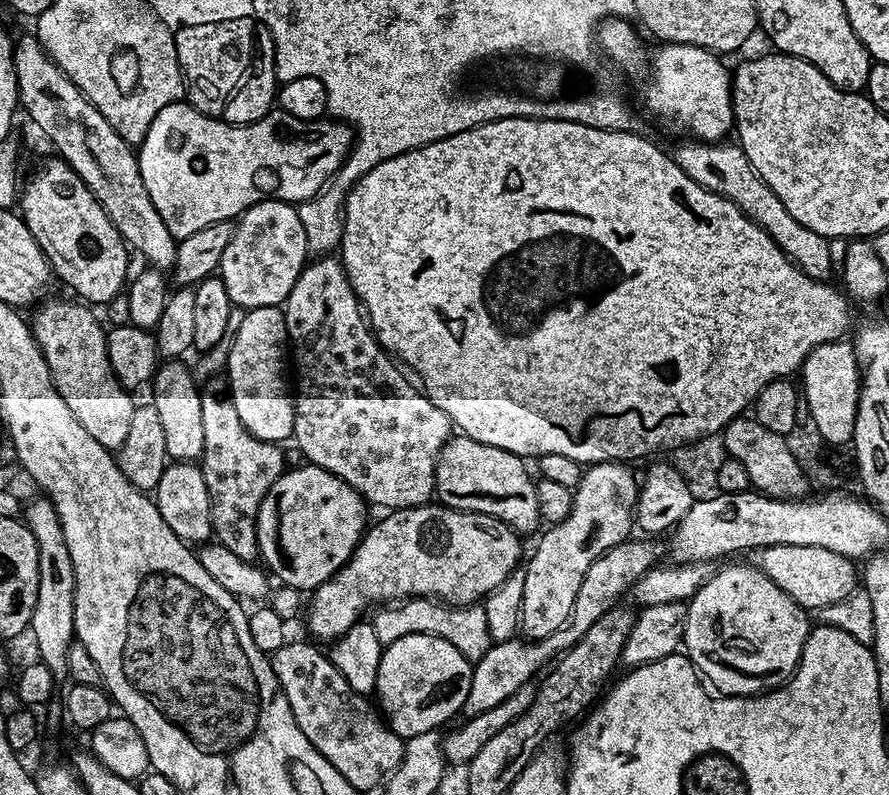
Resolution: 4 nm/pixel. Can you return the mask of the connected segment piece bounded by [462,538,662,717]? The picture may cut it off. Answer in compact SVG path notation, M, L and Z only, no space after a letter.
M636 539L623 540L618 546L606 550L606 554L599 556L594 562L594 566L590 566L590 570L586 570L586 578L582 578L582 586L578 589L578 598L574 602L572 617L564 627L541 640L517 638L517 640L504 640L501 644L500 641L493 643L492 648L486 650L486 654L482 654L482 658L473 663L470 694L462 709L465 717L477 716L486 710L494 710L502 702L506 702L506 698L510 698L510 694L514 694L514 690L533 683L537 679L536 671L544 663L547 665L567 652L573 644L579 642L582 634L586 634L586 630L590 630L590 626L594 626L594 622L598 622L598 618L602 618L602 614L617 607L623 601L620 599L631 593L638 578L645 576L654 567L657 563L656 555L662 552L661 545L659 548L652 541L655 539Z

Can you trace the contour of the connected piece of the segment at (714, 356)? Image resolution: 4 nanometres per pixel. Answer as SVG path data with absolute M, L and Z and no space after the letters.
M515 116L515 117L514 117L514 118L502 118L502 119L501 119L501 120L491 120L491 121L490 121L490 122L486 122L486 123L485 123L485 124L483 124L483 125L482 125L482 126L478 126L478 127L477 127L477 128L471 128L471 129L470 129L470 130L466 130L466 131L465 131L465 132L462 132L462 131L460 131L460 132L459 132L459 133L458 133L458 134L454 134L454 135L453 135L453 136L451 136L451 137L450 137L450 138L442 138L442 139L441 139L441 140L439 140L439 141L438 141L438 142L434 142L434 143L433 143L433 144L427 144L427 145L426 145L426 146L422 146L422 147L421 147L421 148L415 148L415 149L414 149L414 150L410 150L410 151L409 151L409 152L403 152L403 153L402 153L402 154L398 154L398 155L397 155L397 156L395 156L395 157L394 157L394 158L390 158L390 159L389 159L389 160L387 160L387 161L386 161L386 162L378 162L378 166L374 166L374 170L370 170L370 171L369 171L369 172L367 172L367 174L365 174L365 175L364 175L364 177L362 177L362 179L360 179L360 180L359 180L359 181L358 181L358 183L356 183L356 185L354 185L354 187L353 187L353 188L352 188L352 189L350 189L350 190L349 190L349 191L348 191L348 199L347 199L347 200L345 200L345 201L344 201L344 233L343 233L343 234L342 234L342 238L341 238L341 239L340 239L340 246L339 246L339 249L338 249L338 259L339 259L339 261L340 261L340 263L341 263L341 264L343 264L343 266L344 266L344 269L345 269L345 270L346 270L346 274L347 274L347 275L348 275L348 281L349 281L349 282L350 282L350 286L351 286L351 287L352 287L352 288L353 288L353 290L355 290L355 291L356 291L356 296L357 296L357 298L358 298L358 299L359 299L359 300L360 300L360 303L361 303L361 305L362 305L362 307L363 307L363 309L364 309L364 311L365 311L365 313L366 313L366 319L367 319L367 321L368 321L368 323L369 323L369 325L370 325L370 327L371 327L371 329L372 329L372 331L373 331L373 332L375 332L375 333L376 333L376 340L377 340L377 341L378 341L378 342L379 342L379 344L380 344L380 345L381 345L381 346L382 346L382 347L383 347L383 348L384 348L384 350L385 350L385 352L387 352L387 353L388 353L388 355L389 355L389 356L391 356L391 357L393 357L393 358L395 358L395 359L396 359L396 360L397 360L397 361L399 361L399 363L400 363L400 364L401 364L401 365L404 365L404 364L409 364L409 366L410 366L410 367L412 367L412 368L413 368L413 370L414 370L414 371L416 371L416 372L417 372L417 374L418 374L418 375L420 375L420 380L421 380L421 381L420 381L420 380L419 380L419 383L420 383L420 384L421 384L421 385L422 385L422 391L423 391L423 393L424 393L424 395L425 395L425 396L428 396L428 397L429 397L429 398L430 398L430 402L434 402L434 406L438 406L438 410L442 410L442 414L446 414L446 415L447 415L447 416L448 416L448 417L450 417L450 419L451 419L451 420L452 420L452 422L453 422L453 425L455 425L455 427L456 427L456 428L457 428L457 429L459 429L459 431L460 431L460 432L461 432L461 433L463 433L463 435L466 435L466 436L469 436L469 437L470 437L470 438L474 438L474 442L482 442L482 443L483 443L483 444L485 444L485 445L486 445L486 446L498 446L498 447L499 447L499 448L501 448L501 449L502 449L502 450L510 450L510 451L511 451L511 452L513 452L513 454L514 454L514 455L515 455L515 456L518 456L518 457L521 457L521 458L529 458L529 457L528 457L528 456L533 456L533 458L539 458L539 457L542 457L542 456L545 456L545 455L546 455L546 454L566 454L566 458L574 458L574 459L575 459L575 460L576 460L576 461L578 461L578 463L580 463L580 464L581 464L581 465L582 465L582 466L591 466L591 465L594 465L594 464L601 464L601 463L602 463L602 461L604 461L604 460L619 460L619 461L621 461L621 462L632 462L632 459L634 459L634 458L635 458L635 456L648 456L648 455L650 455L650 454L651 454L651 452L660 452L660 451L662 451L662 450L663 450L663 448L665 448L665 450L671 450L671 449L673 449L673 448L680 448L680 447L681 447L681 446L683 446L683 445L684 445L684 444L689 444L689 443L690 443L690 442L694 442L694 441L695 441L695 440L701 440L701 439L702 439L702 438L706 438L706 437L707 437L707 436L715 436L715 435L717 435L717 434L720 434L720 433L723 433L723 431L724 431L724 428L725 428L725 427L727 427L727 425L728 425L728 424L729 424L729 423L731 423L731 421L732 421L732 420L733 420L733 419L735 419L735 418L736 418L736 417L739 417L739 416L740 416L740 415L741 415L741 414L744 414L744 413L747 413L747 412L748 412L748 411L749 411L749 409L751 409L751 408L752 408L752 407L753 407L753 405L755 405L755 402L756 402L756 395L757 395L757 394L758 394L758 393L760 393L760 392L761 392L761 391L762 391L762 389L764 389L764 387L766 387L766 386L767 386L767 385L768 385L768 384L769 384L769 383L770 383L770 382L774 382L774 381L775 381L775 380L779 380L779 379L781 379L781 378L788 378L788 377L791 377L791 376L792 376L792 375L793 375L793 374L792 374L792 373L791 373L791 372L794 372L794 374L796 374L796 373L799 373L799 372L800 372L800 371L801 371L801 368L802 368L802 366L803 366L803 364L804 364L804 359L805 359L805 358L806 358L806 357L807 357L807 355L808 355L808 354L810 354L810 352L811 352L811 351L812 351L812 350L814 350L814 348L815 348L815 347L818 347L818 346L822 346L822 344L823 344L823 343L830 343L830 342L834 342L834 341L835 341L835 340L843 340L843 339L845 339L845 337L847 337L847 336L848 336L848 335L849 335L849 334L848 334L848 333L847 333L847 332L848 332L848 327L850 327L850 326L851 326L851 324L852 324L852 308L851 308L851 306L852 306L852 307L853 307L853 305L852 305L852 304L851 304L851 303L850 303L850 300L849 300L849 297L848 297L848 296L847 296L847 295L845 295L845 293L844 293L844 292L843 292L843 291L841 291L841 289L840 289L840 288L839 288L839 287L837 287L837 285L836 285L836 288L837 288L837 289L836 289L836 288L835 288L835 286L834 286L834 285L832 285L832 282L825 282L825 281L822 281L822 280L815 280L815 279L814 279L814 278L810 278L810 277L809 277L809 276L808 276L808 275L807 275L807 274L805 274L805 272L803 272L803 271L802 271L802 269L801 269L801 268L799 268L799 266L798 266L798 265L796 265L796 263L795 263L795 262L793 262L793 261L792 261L792 259L791 259L791 258L789 258L789 256L787 256L787 254L786 254L786 253L784 253L784 252L783 252L783 250L781 250L781 248L779 248L779 247L778 247L778 246L777 246L777 245L776 245L776 243L775 243L775 242L774 242L774 238L770 238L770 234L769 234L769 233L768 233L768 232L767 232L767 231L766 231L766 229L765 229L765 228L760 228L760 227L759 227L759 226L757 226L757 224L756 224L756 223L754 223L754 222L753 222L753 221L752 221L752 219L750 219L750 217L748 217L748 216L747 216L747 215L746 215L746 214L745 214L745 213L744 213L744 212L743 212L743 210L741 210L741 208L739 208L739 206L737 206L737 204L735 204L735 203L734 203L734 202L730 202L730 201L729 201L729 200L727 200L727 199L726 199L726 198L725 198L725 197L724 197L724 196L719 196L719 194L718 194L718 193L716 193L716 192L712 192L712 191L711 191L711 190L710 190L710 189L708 189L708 188L703 188L703 186L702 186L702 185L701 185L701 184L699 184L699 183L698 183L698 182L694 182L694 178L690 178L690 177L689 177L689 176L688 176L688 175L686 175L686 173L684 173L684 172L683 172L683 170L682 170L682 169L681 169L681 168L679 168L679 167L678 167L678 166L677 166L677 164L676 164L676 161L675 161L675 159L673 159L673 157L672 157L672 156L671 156L671 155L669 155L669 153L668 153L668 156L667 156L667 154L666 154L666 153L664 153L664 152L663 152L663 150L662 150L662 149L660 149L660 148L659 148L659 146L658 146L658 145L656 145L656 144L651 144L651 142L650 142L650 141L648 141L648 140L647 140L647 138L646 138L646 137L644 137L644 136L636 136L636 135L637 135L637 133L636 133L636 132L635 132L635 131L630 131L630 132L615 132L615 131L614 131L614 130L602 130L602 129L601 129L601 128L595 128L595 127L594 127L594 126L586 126L586 125L585 125L585 124L579 124L579 123L578 123L578 122L566 122L566 121L565 121L565 120L534 120L534 119L531 119L531 118L529 118L529 117L527 117L527 116Z

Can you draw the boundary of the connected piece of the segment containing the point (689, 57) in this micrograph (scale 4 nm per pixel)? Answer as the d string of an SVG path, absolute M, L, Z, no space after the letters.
M689 44L659 45L660 49L652 56L652 73L644 84L644 104L652 116L657 116L668 128L676 132L689 132L689 137L705 142L720 142L733 131L732 118L732 77L730 68L723 64L721 57L705 48Z

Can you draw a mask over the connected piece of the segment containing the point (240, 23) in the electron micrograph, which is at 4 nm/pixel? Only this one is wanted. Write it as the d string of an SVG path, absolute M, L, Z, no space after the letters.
M252 16L234 18L230 22L214 22L202 26L180 28L175 33L176 61L180 63L180 73L184 75L187 103L207 116L219 117L223 113L226 102L236 92L236 87L248 69L252 67L252 43L256 37L258 24Z

